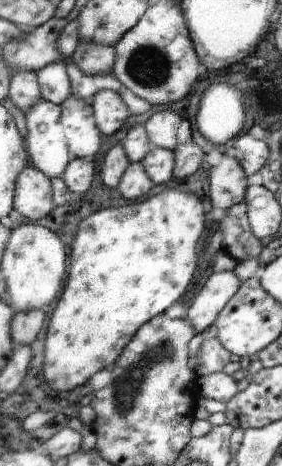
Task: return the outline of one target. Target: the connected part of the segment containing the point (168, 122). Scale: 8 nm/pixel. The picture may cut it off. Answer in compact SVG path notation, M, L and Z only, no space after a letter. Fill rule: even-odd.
M168 109L152 115L146 121L146 127L148 127L150 139L154 141L154 145L162 147L162 149L174 151L176 143L178 143L176 135L178 135L180 121L182 121L182 117L176 111L168 111Z

